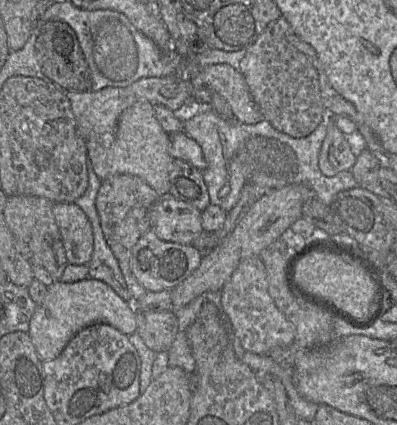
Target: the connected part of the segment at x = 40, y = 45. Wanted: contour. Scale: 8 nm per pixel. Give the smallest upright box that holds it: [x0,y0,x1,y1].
[35,22,91,92]

